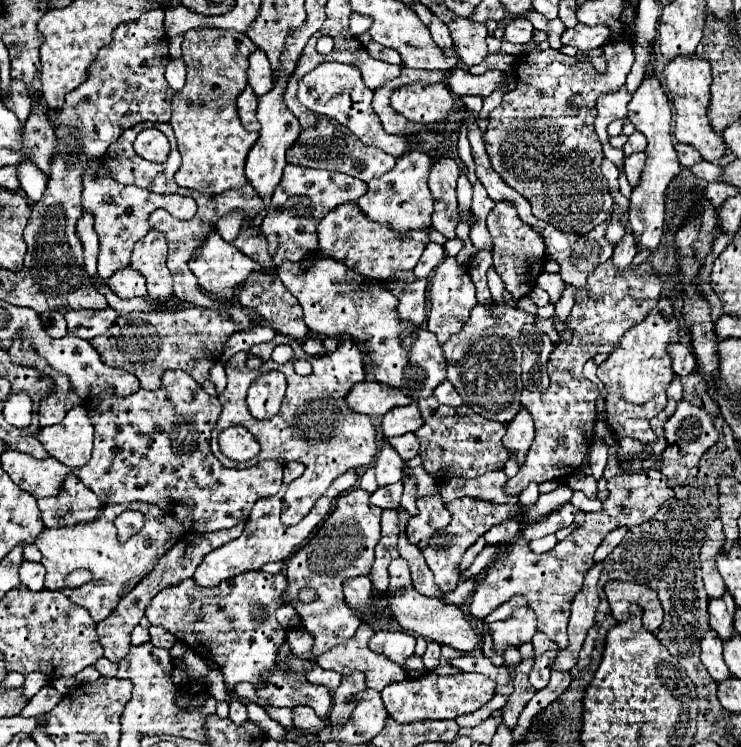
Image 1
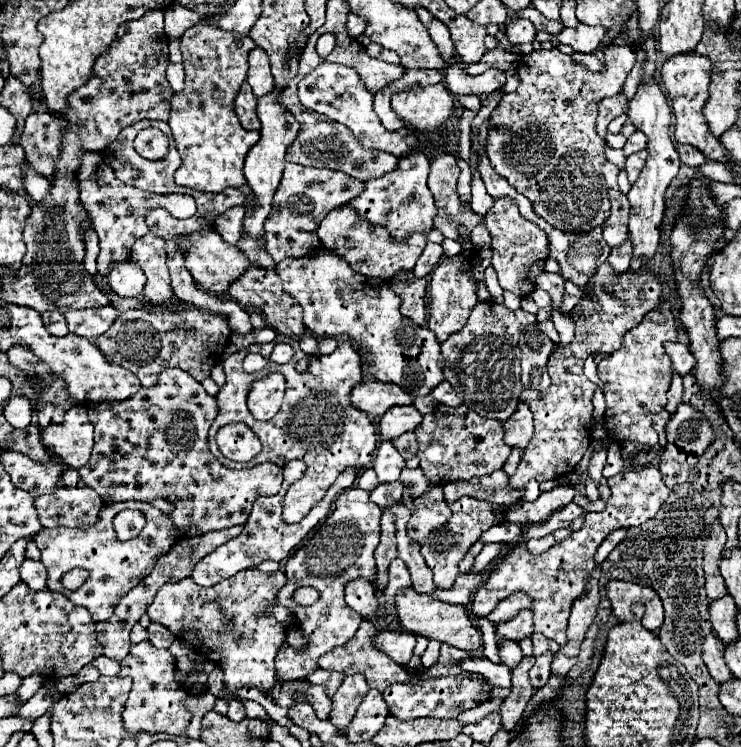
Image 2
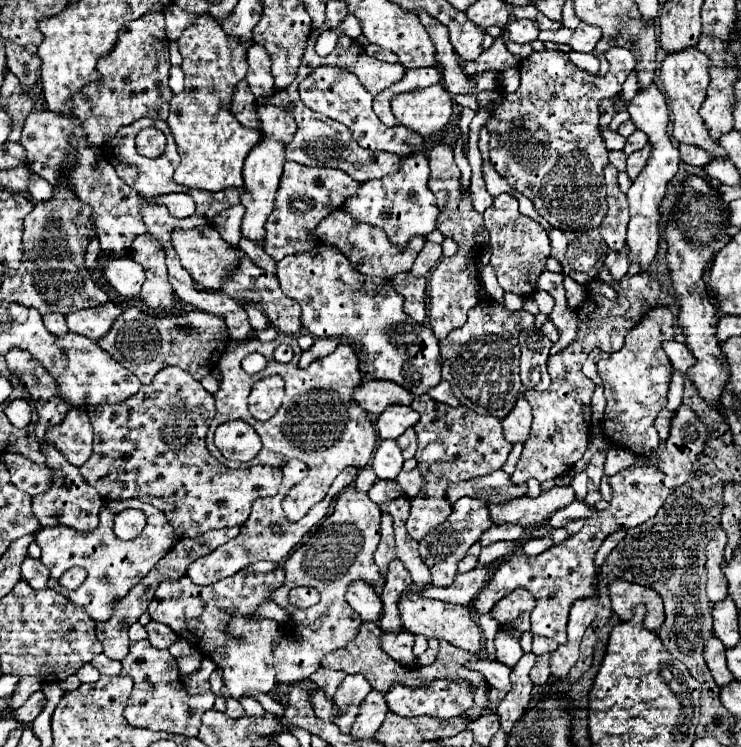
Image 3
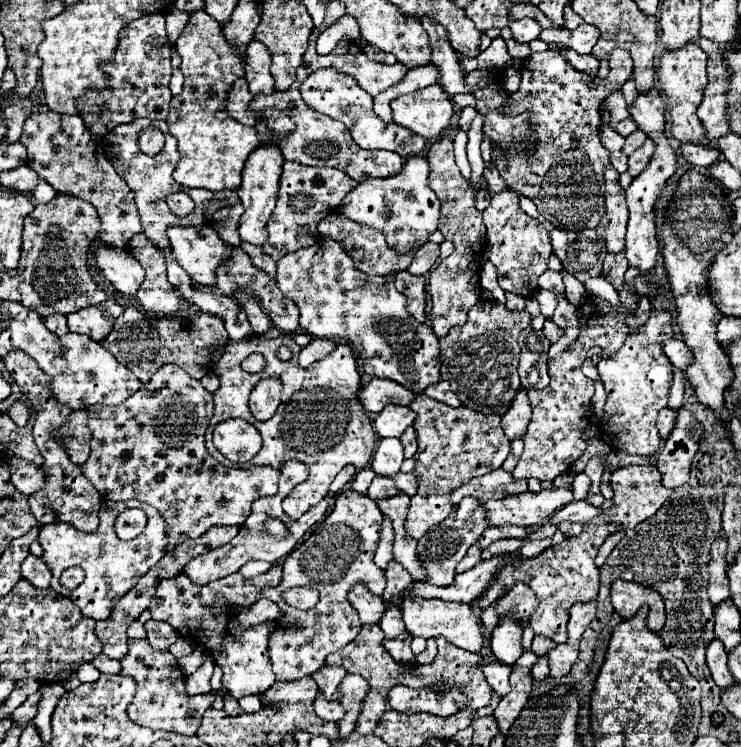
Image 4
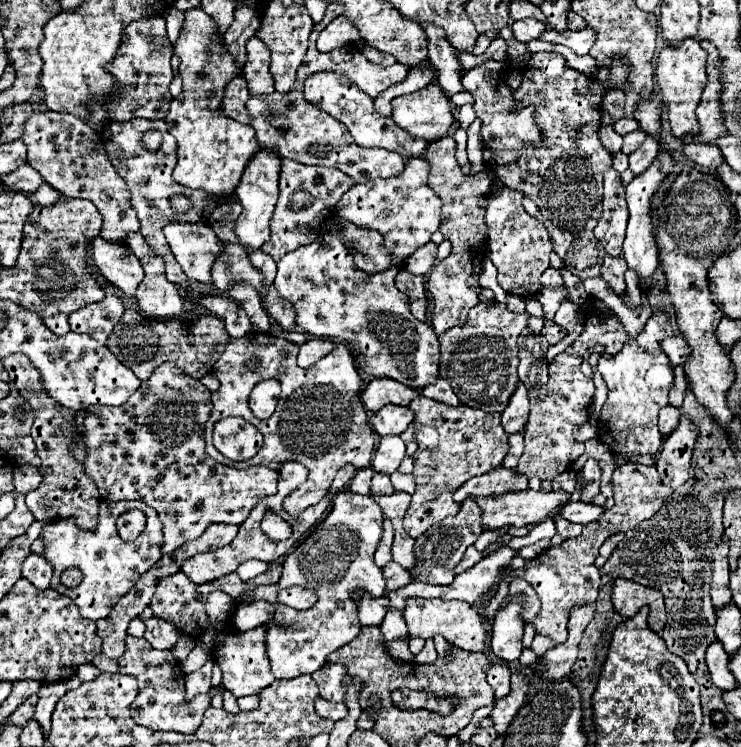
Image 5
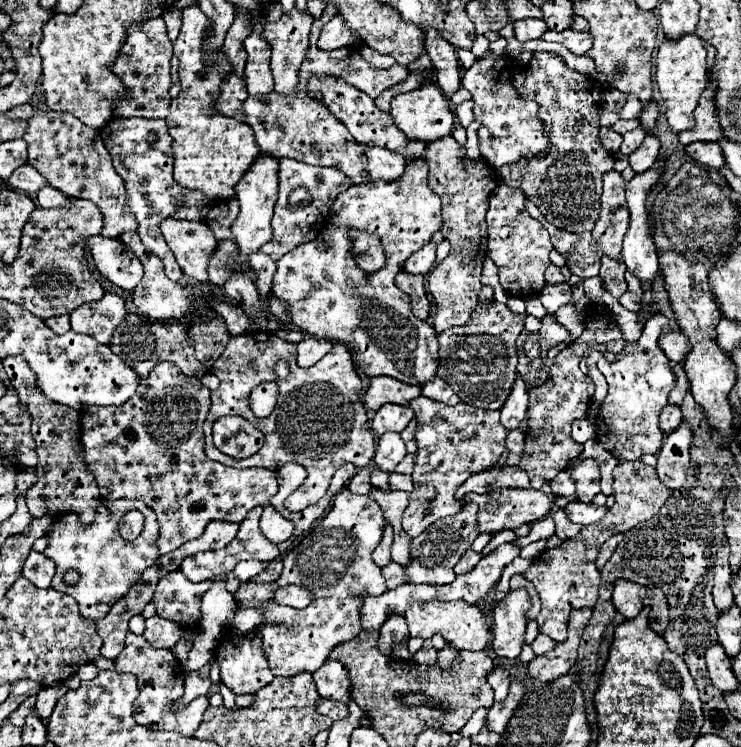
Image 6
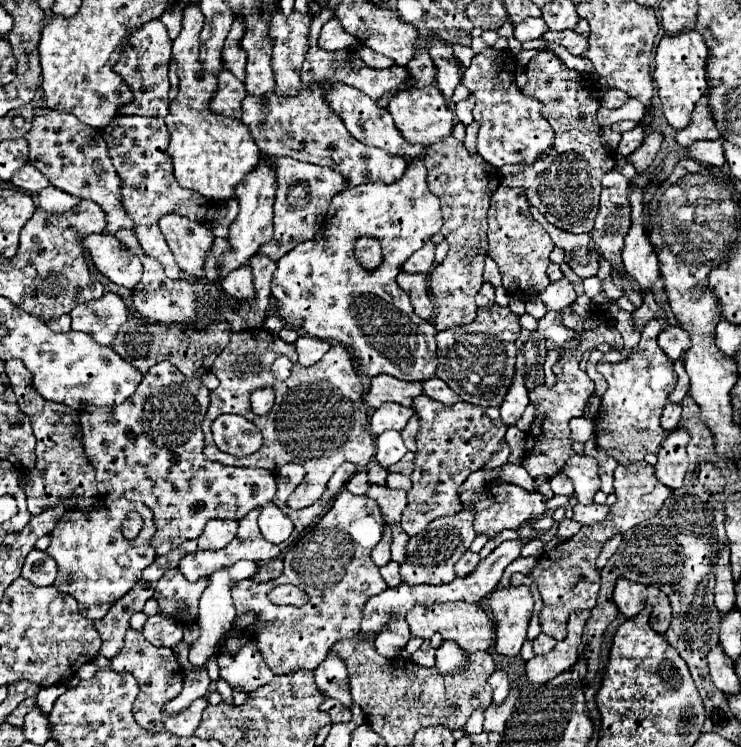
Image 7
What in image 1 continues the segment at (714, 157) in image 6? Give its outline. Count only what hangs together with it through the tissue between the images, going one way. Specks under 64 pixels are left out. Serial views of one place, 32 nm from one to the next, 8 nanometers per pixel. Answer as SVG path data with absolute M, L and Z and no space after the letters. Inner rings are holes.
M676 142L676 144L674 144L674 148L676 148L676 152L678 152L678 160L680 160L680 164L682 164L682 166L690 168L692 164L702 162L700 154L696 152L696 148L692 148L692 146L688 146L688 144L680 144L680 142Z

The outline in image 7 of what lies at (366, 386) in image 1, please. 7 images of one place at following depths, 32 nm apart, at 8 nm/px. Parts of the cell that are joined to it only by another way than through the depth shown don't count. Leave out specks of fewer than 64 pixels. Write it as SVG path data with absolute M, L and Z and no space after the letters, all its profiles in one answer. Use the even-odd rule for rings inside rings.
M380 374L372 378L370 390L366 394L366 404L370 408L380 408L384 402L396 402L402 406L410 406L416 396L422 394L422 384L420 382L404 382L404 380L394 380L394 376Z

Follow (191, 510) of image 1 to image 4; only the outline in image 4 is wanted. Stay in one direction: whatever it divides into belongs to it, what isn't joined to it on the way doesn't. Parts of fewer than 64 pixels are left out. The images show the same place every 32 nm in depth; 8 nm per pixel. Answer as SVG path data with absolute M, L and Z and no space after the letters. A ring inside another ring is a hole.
M164 364L160 372L156 372L148 384L142 384L142 388L124 404L88 408L92 452L82 466L84 476L94 484L104 500L136 498L158 508L170 528L168 550L176 548L186 538L202 536L212 526L242 526L250 516L250 506L254 500L278 492L280 470L270 466L252 466L248 470L224 468L206 452L204 432L212 414L212 394L174 364Z

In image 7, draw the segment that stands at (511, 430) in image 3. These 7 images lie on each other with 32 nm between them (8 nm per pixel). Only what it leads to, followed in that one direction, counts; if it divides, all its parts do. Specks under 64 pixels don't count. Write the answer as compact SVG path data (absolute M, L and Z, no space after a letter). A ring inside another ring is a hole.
M516 372L514 382L512 382L502 406L500 406L502 422L506 426L516 426L516 422L522 418L526 406L528 406L528 388L526 388L524 378L520 376L520 372Z

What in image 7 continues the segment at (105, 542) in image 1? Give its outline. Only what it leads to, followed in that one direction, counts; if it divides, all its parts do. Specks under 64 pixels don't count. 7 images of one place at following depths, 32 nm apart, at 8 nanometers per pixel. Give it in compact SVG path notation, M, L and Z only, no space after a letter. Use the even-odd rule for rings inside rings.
M126 498L100 500L92 508L92 518L86 520L82 512L68 510L50 532L48 556L58 564L58 574L54 586L60 592L70 594L78 600L80 614L88 620L100 620L112 608L112 604L122 598L142 576L142 570L156 560L156 550L152 548L152 536L156 534L152 510L146 504L132 502ZM130 512L138 512L144 518L144 528L136 540L126 540L122 536L122 522Z

